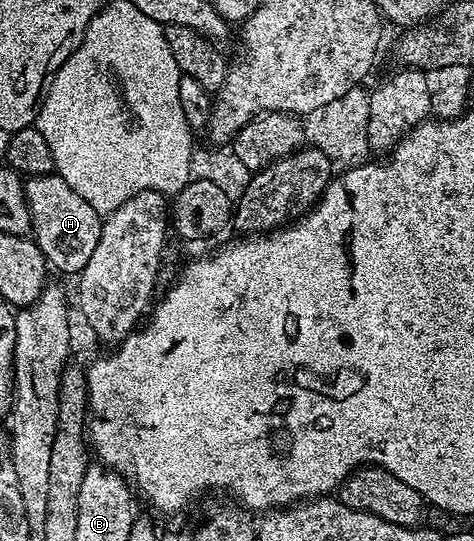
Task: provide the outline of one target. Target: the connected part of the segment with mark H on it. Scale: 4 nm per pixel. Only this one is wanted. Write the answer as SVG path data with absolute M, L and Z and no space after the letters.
M59 174L27 178L23 183L23 191L31 217L30 237L41 248L48 267L52 271L60 270L63 274L78 275L96 251L104 219L88 202L81 200L77 192L73 192L73 188L69 188Z

